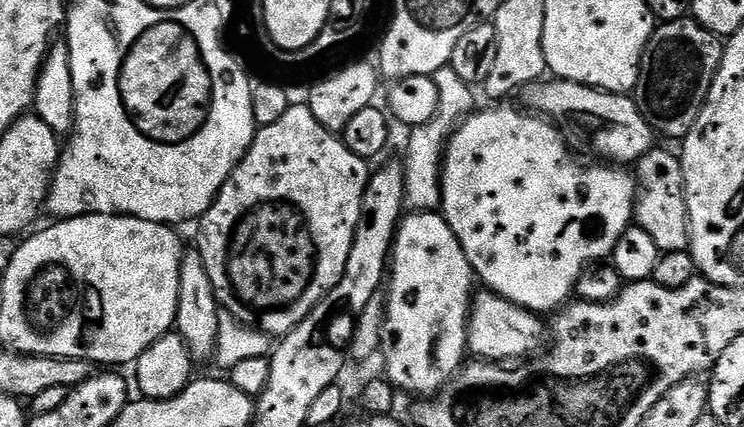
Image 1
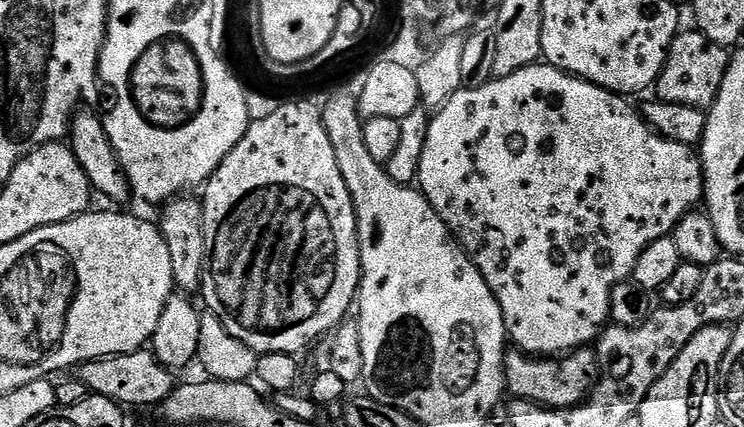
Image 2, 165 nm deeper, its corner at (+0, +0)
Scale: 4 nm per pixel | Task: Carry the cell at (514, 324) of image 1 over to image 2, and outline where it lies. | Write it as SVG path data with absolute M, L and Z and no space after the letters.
M585 346L563 358L533 358L519 350L504 353L504 383L517 401L535 404L541 408L567 410L583 404L598 379L598 361L595 351Z

